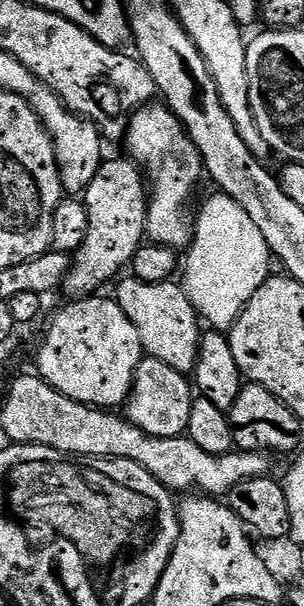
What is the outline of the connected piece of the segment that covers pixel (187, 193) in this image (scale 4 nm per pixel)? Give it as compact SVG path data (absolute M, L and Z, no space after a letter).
M148 104L130 115L125 135L126 153L130 161L142 164L152 172L152 176L149 176L146 237L152 243L183 252L193 241L193 210L191 214L190 202L199 181L205 178L203 157L187 135L179 117L166 105L155 105Z

